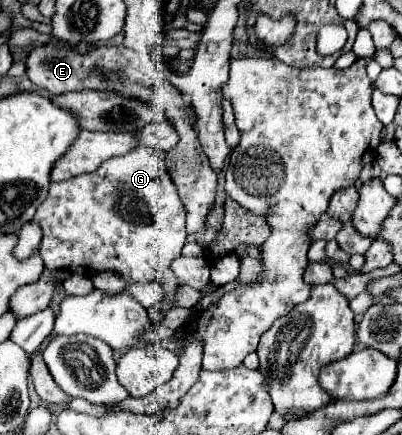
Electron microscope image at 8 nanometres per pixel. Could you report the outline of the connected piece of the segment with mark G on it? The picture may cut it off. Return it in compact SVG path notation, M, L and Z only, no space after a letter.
M137 146L131 150L131 154L109 158L91 174L53 182L47 200L37 208L33 218L33 222L39 222L43 228L39 254L45 262L45 268L63 268L71 274L83 274L87 278L93 278L101 272L115 272L131 284L159 282L165 292L163 300L157 304L159 312L167 314L171 308L175 308L175 294L181 284L171 270L171 262L181 256L181 248L185 246L187 210L179 198L177 186L167 172L165 158L167 152L163 150Z

